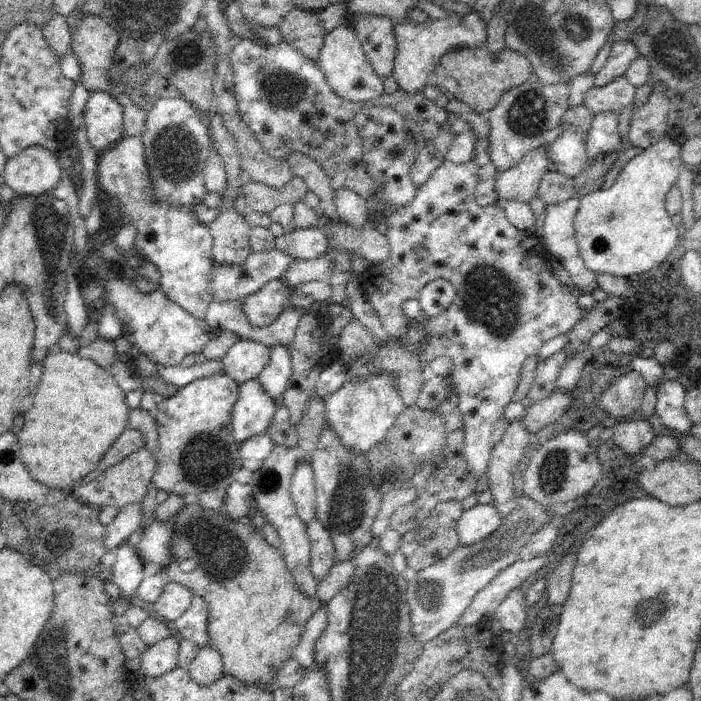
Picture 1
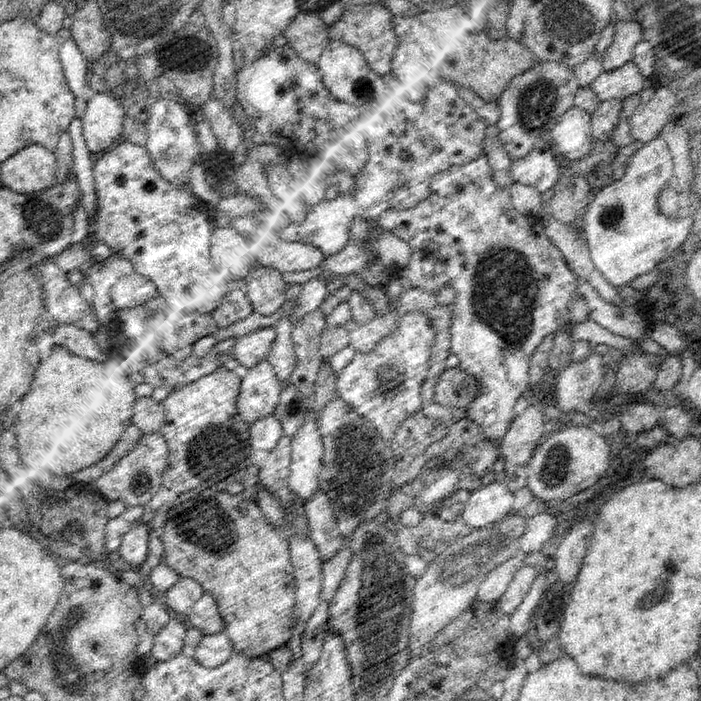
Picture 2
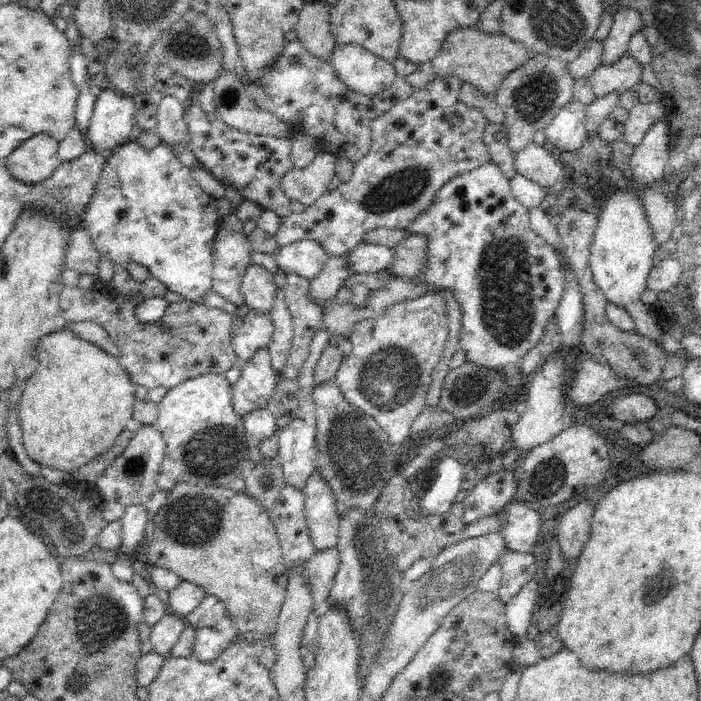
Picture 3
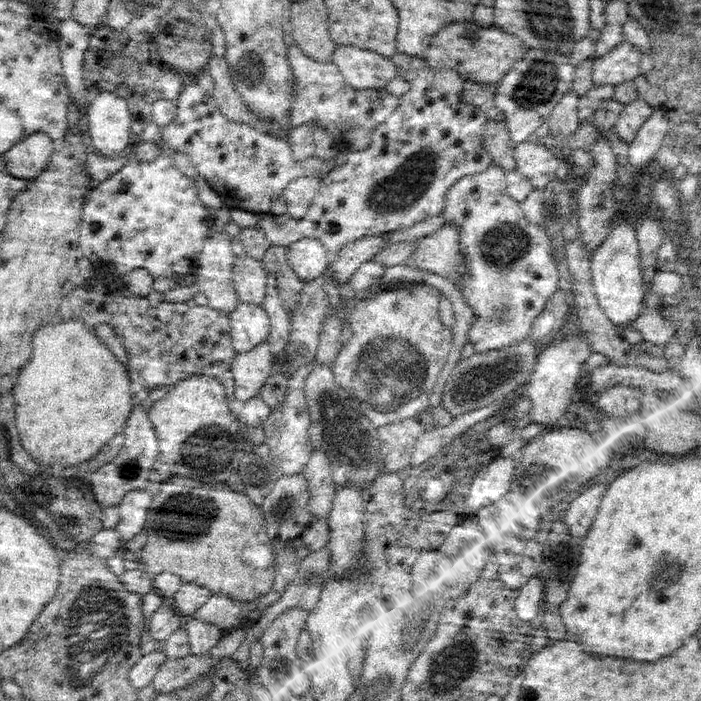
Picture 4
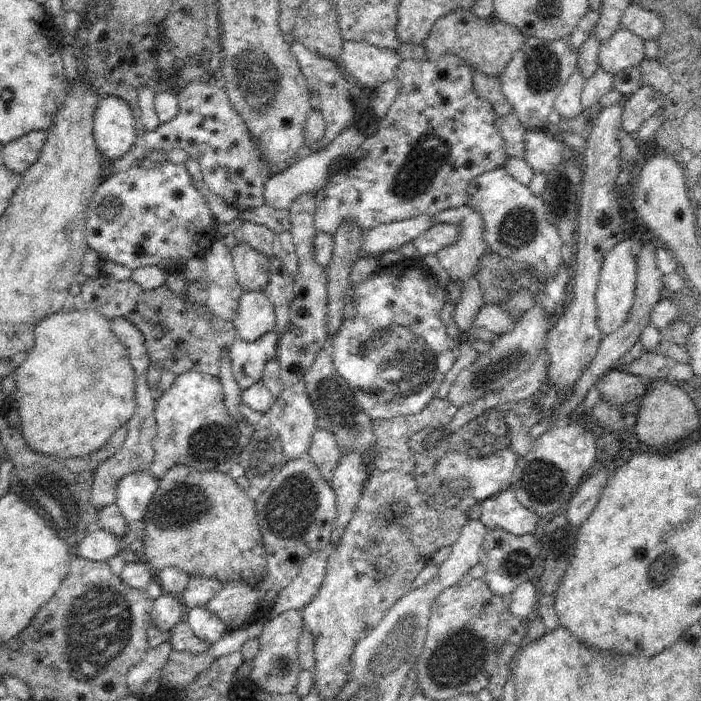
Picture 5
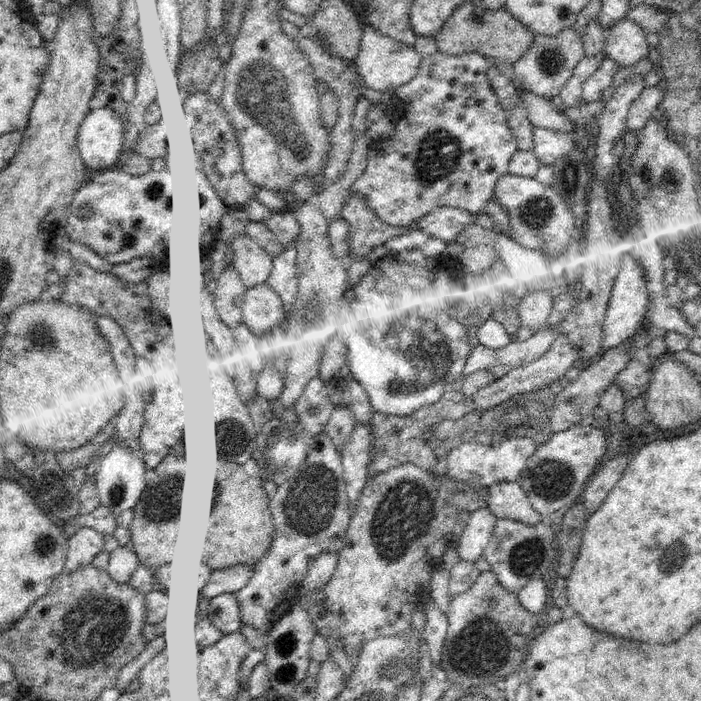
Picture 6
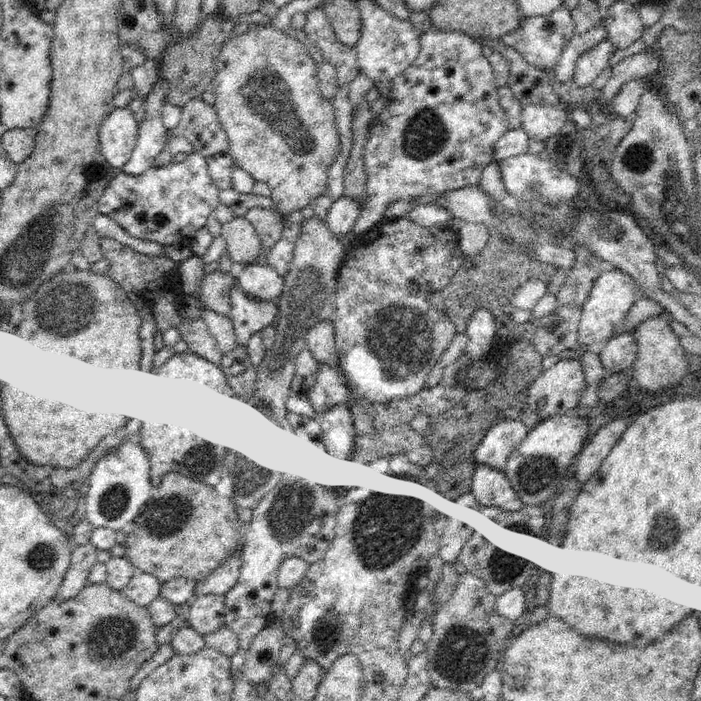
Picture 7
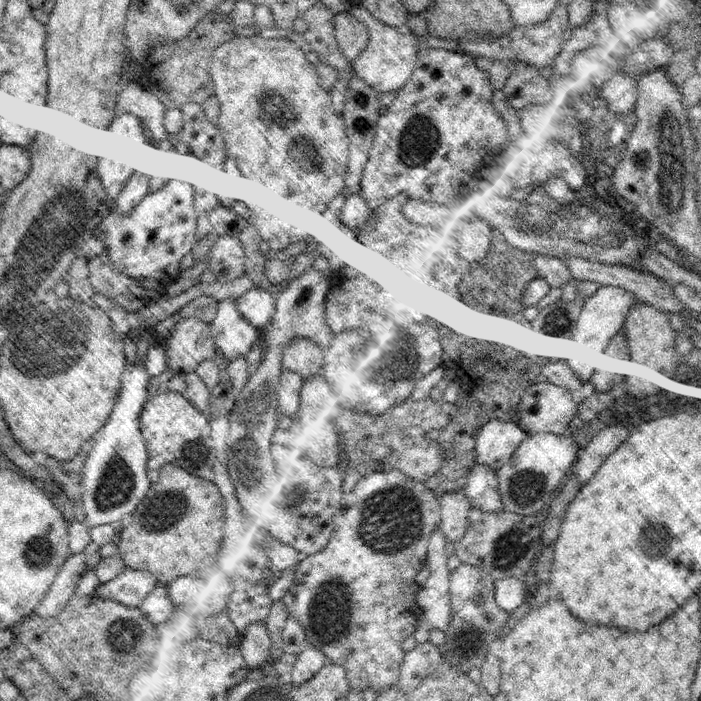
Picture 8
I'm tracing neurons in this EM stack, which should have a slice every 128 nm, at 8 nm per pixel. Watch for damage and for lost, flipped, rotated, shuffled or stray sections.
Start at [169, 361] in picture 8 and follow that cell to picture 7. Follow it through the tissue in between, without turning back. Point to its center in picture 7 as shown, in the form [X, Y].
[215, 296]

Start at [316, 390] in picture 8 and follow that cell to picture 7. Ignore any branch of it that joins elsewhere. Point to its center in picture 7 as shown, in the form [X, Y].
[330, 391]

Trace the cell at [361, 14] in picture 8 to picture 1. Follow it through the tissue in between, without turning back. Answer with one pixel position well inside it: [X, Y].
[347, 69]

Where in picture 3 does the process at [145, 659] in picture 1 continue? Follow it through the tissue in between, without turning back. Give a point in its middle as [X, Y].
[164, 637]

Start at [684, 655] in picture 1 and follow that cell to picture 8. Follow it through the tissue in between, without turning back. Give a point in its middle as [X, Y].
[670, 506]

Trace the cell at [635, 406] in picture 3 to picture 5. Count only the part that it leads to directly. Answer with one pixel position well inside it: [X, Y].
[617, 387]

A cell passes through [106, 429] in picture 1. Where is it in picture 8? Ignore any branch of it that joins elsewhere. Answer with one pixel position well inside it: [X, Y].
[63, 366]

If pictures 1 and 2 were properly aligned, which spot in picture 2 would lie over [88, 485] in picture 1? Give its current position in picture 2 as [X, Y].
[92, 480]

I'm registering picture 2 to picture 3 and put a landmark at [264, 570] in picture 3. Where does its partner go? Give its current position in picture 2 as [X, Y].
[268, 565]

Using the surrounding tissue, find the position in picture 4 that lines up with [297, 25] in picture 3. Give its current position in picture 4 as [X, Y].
[293, 28]

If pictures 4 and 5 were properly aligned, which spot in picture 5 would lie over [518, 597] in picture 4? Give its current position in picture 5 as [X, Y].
[514, 600]

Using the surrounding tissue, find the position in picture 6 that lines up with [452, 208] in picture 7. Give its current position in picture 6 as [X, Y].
[461, 226]

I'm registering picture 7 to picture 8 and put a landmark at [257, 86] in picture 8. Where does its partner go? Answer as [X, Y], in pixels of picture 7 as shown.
[259, 83]

